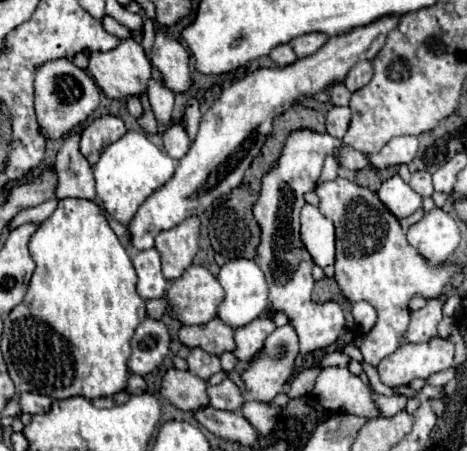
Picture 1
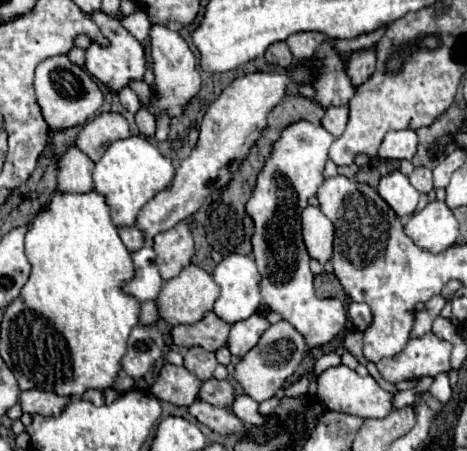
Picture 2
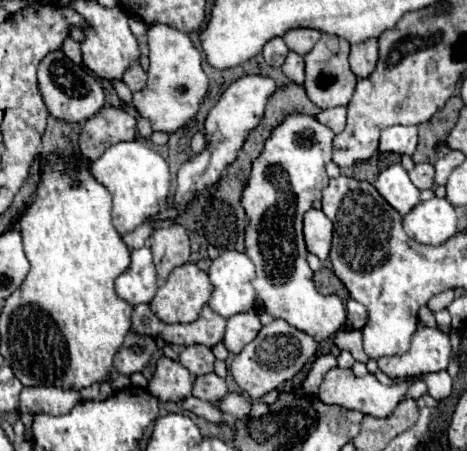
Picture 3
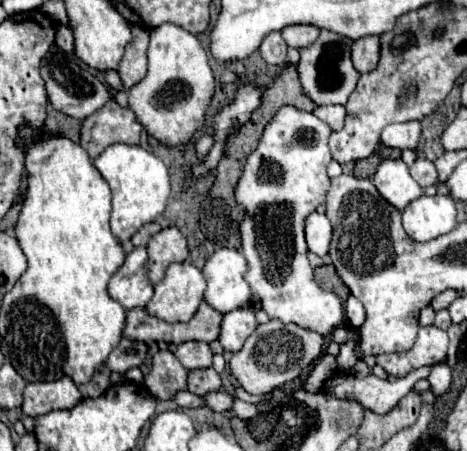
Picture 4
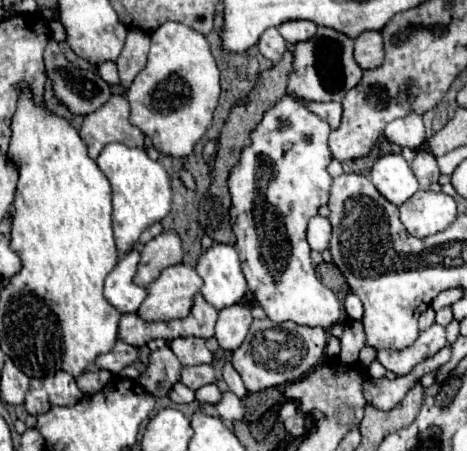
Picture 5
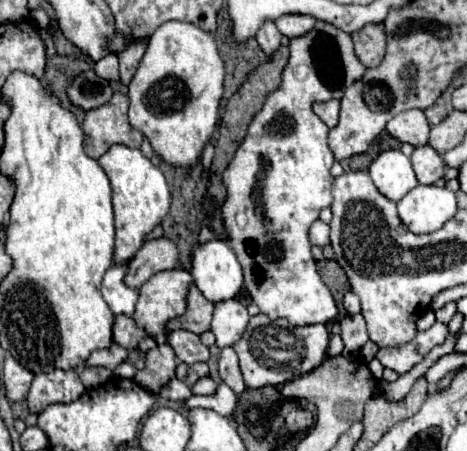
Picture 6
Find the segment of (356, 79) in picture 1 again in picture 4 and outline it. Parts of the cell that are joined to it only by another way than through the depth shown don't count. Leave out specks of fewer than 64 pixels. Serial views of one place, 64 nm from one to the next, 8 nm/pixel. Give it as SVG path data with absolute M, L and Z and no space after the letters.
M366 36L352 44L352 64L360 74L372 72L380 58L380 38Z

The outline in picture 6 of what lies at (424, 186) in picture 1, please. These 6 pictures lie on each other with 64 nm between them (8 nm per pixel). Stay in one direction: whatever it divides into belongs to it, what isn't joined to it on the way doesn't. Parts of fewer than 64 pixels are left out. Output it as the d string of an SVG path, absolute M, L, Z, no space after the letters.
M416 146L412 154L412 168L416 172L416 178L420 184L434 184L440 180L446 172L444 162L440 160L438 152L434 148L426 146Z

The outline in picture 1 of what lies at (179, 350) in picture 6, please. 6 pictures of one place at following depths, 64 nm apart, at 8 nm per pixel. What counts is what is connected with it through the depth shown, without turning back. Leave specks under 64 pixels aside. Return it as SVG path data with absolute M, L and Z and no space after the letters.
M192 348L190 350L190 356L188 356L188 370L196 376L200 376L202 380L208 380L212 374L220 372L222 366L220 366L220 358L214 356L214 354L208 354L200 348Z

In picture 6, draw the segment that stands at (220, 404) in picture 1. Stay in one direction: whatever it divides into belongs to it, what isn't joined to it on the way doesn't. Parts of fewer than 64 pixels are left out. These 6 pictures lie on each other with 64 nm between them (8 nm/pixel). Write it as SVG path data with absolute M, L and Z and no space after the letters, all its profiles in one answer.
M180 362L178 368L176 368L176 378L182 380L184 384L188 384L190 388L200 378L206 378L206 376L208 376L208 364L204 364L204 362L198 362L198 364L184 364L184 362Z

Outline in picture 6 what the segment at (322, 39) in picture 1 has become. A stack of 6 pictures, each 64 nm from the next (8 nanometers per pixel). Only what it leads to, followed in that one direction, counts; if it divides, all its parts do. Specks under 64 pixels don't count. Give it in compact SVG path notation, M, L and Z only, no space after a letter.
M282 16L276 20L276 28L286 36L286 38L296 38L296 36L304 36L304 32L310 32L314 28L316 20L312 16Z

